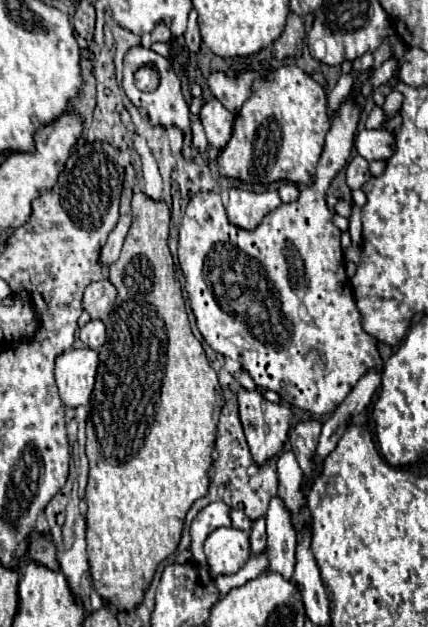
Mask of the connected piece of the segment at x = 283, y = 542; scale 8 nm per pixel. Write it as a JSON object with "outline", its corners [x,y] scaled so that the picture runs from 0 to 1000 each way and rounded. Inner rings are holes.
{"outline":[[[643,789],[624,815],[624,882],[633,882],[629,911],[647,911],[680,923],[689,907],[689,869],[694,853],[680,831],[680,815],[661,796]]]}

